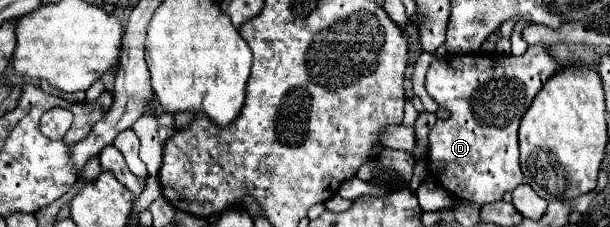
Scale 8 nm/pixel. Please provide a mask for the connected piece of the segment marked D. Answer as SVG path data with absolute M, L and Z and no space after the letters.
M535 44L529 46L523 56L501 56L489 52L461 54L449 58L433 58L425 88L427 94L445 110L449 110L447 120L437 120L429 132L429 172L431 176L455 198L483 206L489 202L497 202L505 192L513 192L515 186L523 182L523 172L519 166L519 144L517 144L517 128L527 112L527 106L547 82L551 74L559 70L559 64L547 54L545 46Z

